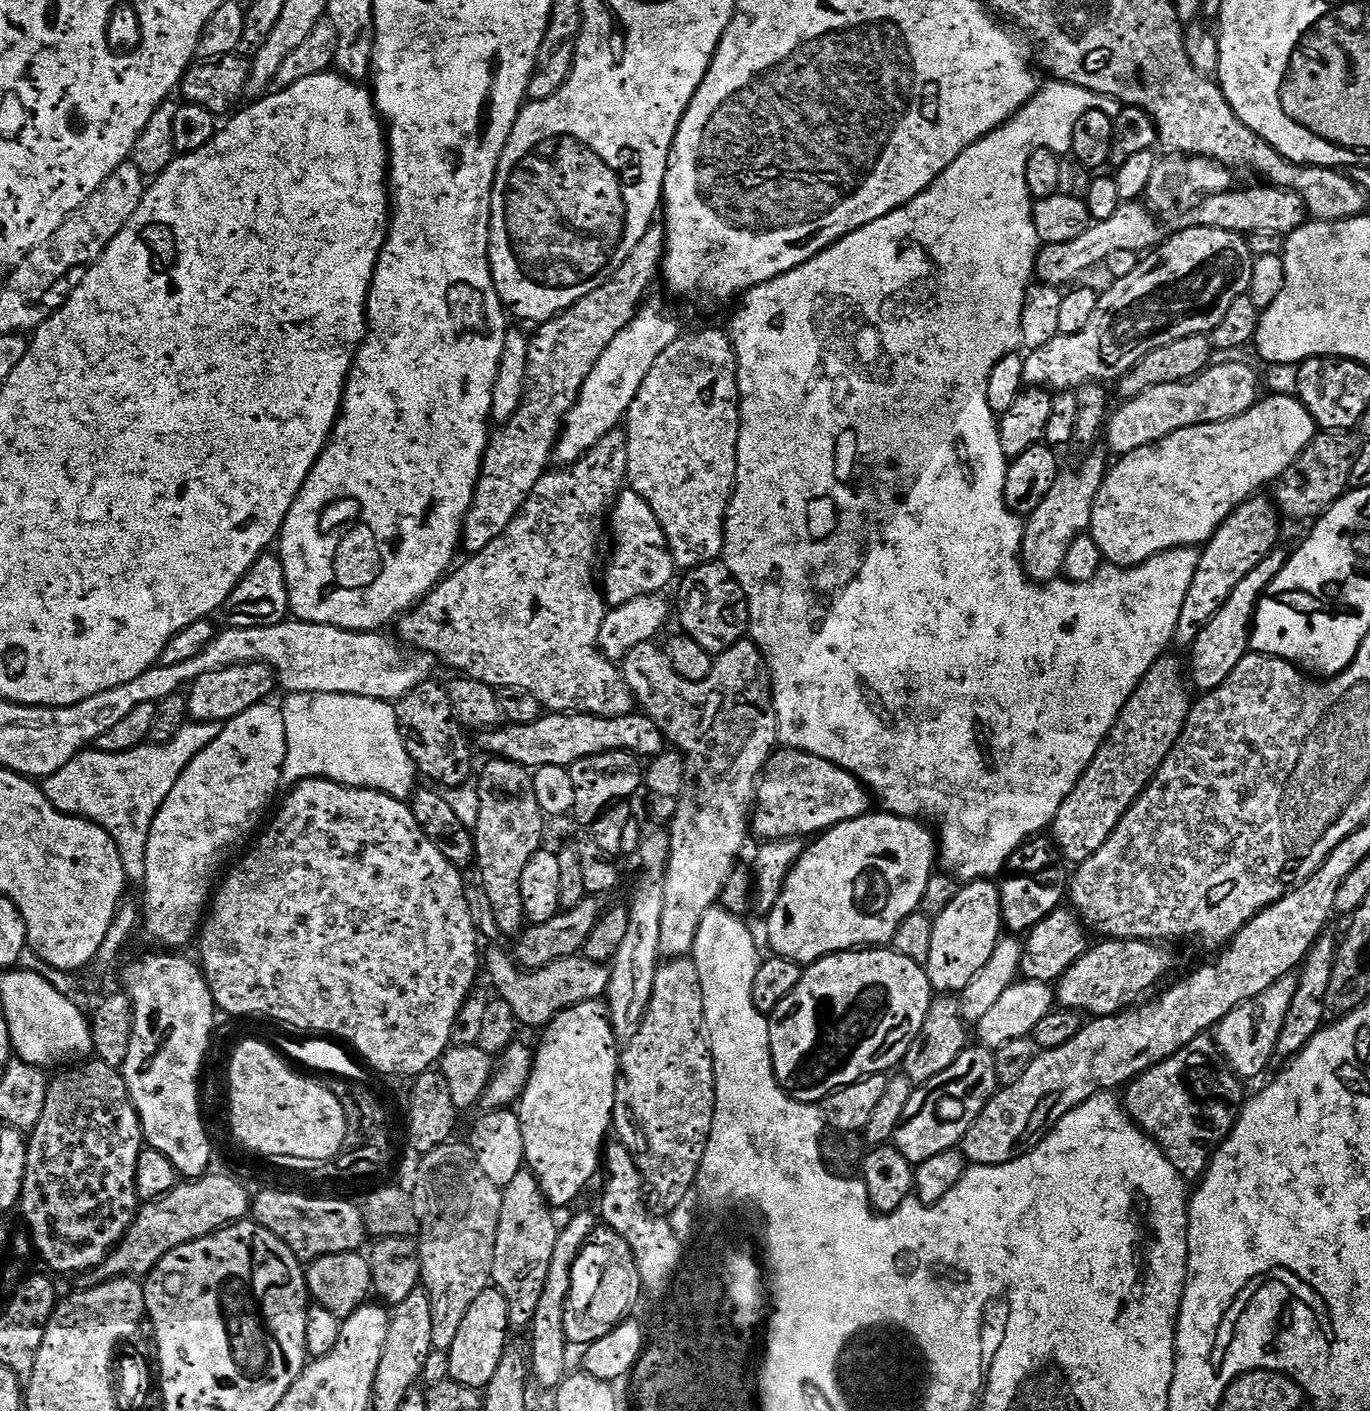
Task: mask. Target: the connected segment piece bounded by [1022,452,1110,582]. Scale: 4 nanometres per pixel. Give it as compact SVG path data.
M1090 453L1073 472L1065 471L1060 479L1054 482L1054 490L1050 490L1050 494L1046 494L1044 501L1027 517L1028 525L1025 526L1024 532L1022 528L1022 566L1028 573L1028 579L1047 582L1057 579L1063 573L1064 563L1075 539L1091 529L1096 499L1104 479L1108 477L1109 467L1110 460L1107 460L1102 453Z

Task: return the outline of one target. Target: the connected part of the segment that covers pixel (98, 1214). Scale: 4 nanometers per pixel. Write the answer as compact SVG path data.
M84 1062L79 1066L69 1067L61 1071L60 1077L53 1079L48 1085L48 1098L46 1110L42 1112L42 1118L31 1129L28 1140L28 1170L26 1173L26 1187L24 1189L22 1209L32 1226L31 1235L34 1237L34 1246L44 1255L44 1260L56 1272L88 1272L91 1268L99 1269L103 1262L116 1246L127 1235L128 1229L136 1223L138 1215L138 1197L136 1194L136 1171L138 1170L138 1158L146 1147L144 1131L140 1125L140 1116L136 1107L132 1105L132 1099L128 1093L128 1087L124 1081L123 1071L119 1068L112 1068L109 1064L99 1062Z

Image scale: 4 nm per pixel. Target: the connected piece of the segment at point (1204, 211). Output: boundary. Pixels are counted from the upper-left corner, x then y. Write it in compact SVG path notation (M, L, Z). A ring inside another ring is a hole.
M1271 186L1260 187L1264 188L1238 189L1237 187L1235 190L1203 197L1195 205L1197 208L1189 214L1187 223L1198 228L1217 228L1241 234L1251 234L1258 230L1274 230L1276 234L1287 237L1309 219L1304 200L1294 190Z

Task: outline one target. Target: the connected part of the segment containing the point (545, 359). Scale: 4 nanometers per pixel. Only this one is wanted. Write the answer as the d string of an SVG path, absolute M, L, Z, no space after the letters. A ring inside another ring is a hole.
M653 223L651 228L642 234L642 242L630 250L630 258L622 262L622 266L607 280L598 290L586 294L572 308L551 316L549 320L543 321L536 333L531 333L528 342L528 383L524 390L524 396L516 405L512 416L500 429L491 433L488 441L488 449L484 451L484 465L480 467L480 480L476 484L476 497L472 500L472 508L464 518L464 535L462 537L462 548L465 553L475 554L486 550L506 526L520 512L520 508L526 502L530 490L543 478L545 472L549 471L550 461L554 456L556 439L560 437L560 429L564 427L566 414L576 404L580 391L586 378L590 378L590 372L594 366L598 366L598 360L614 342L614 338L626 327L645 303L644 295L662 272L664 262L664 249L666 247L666 228L663 223Z

